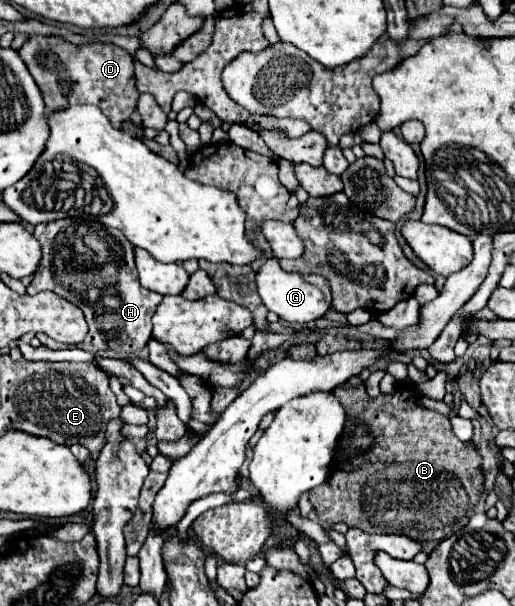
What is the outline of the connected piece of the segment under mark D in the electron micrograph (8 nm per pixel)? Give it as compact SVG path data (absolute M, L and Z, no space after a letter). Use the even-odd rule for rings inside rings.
M33 37L19 49L19 57L39 85L49 113L89 103L99 107L109 117L111 125L121 127L121 123L135 111L139 97L133 77L133 57L111 43L87 43L75 45L75 59L71 61L67 59L67 47L71 45L59 37Z

